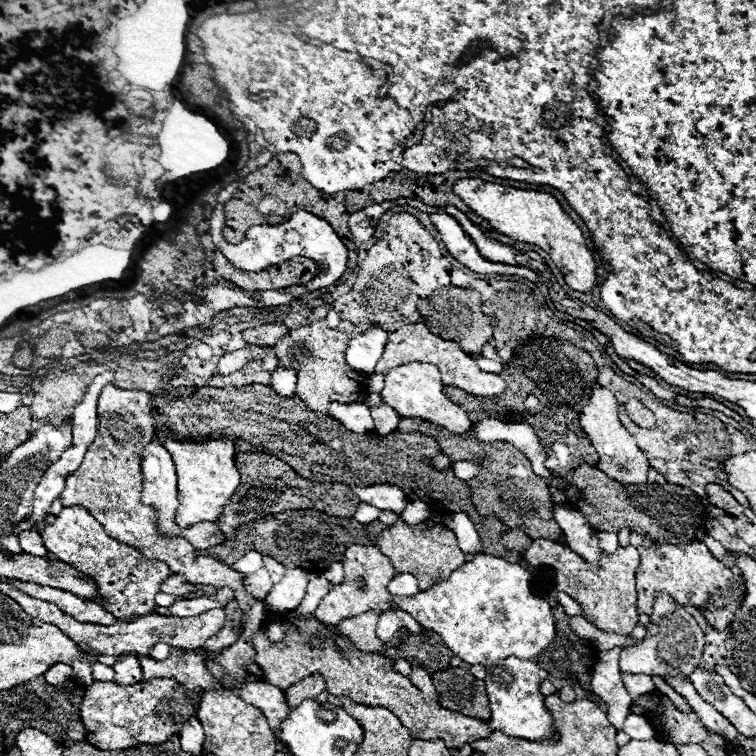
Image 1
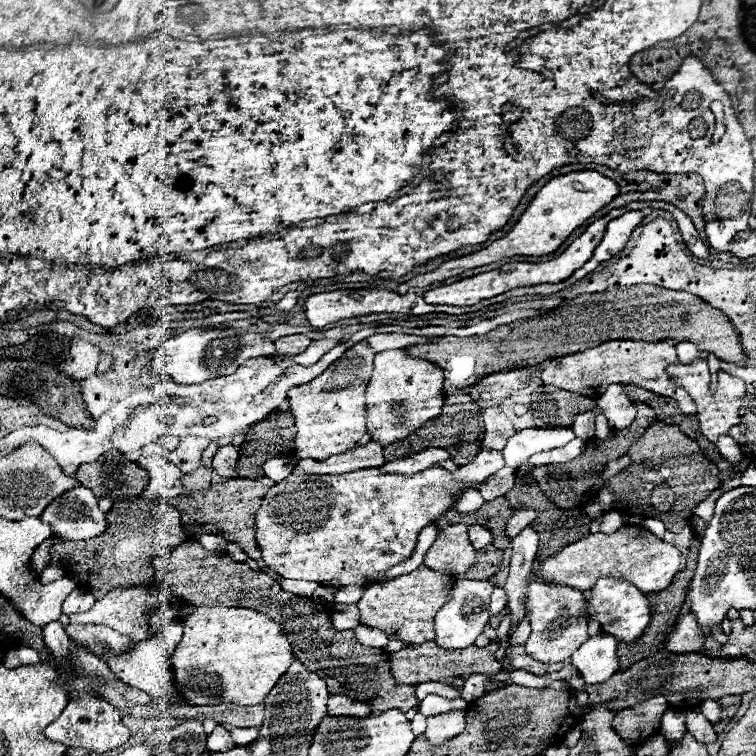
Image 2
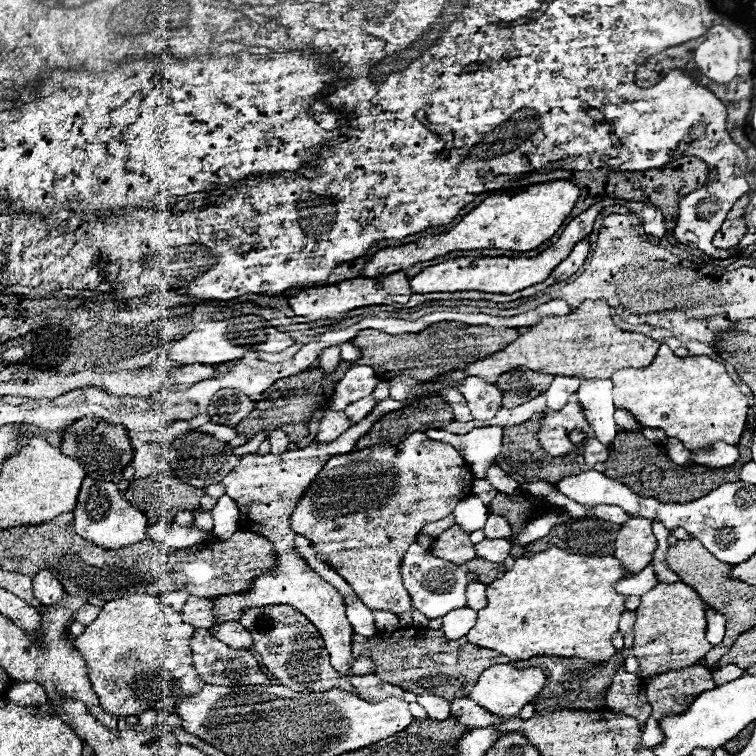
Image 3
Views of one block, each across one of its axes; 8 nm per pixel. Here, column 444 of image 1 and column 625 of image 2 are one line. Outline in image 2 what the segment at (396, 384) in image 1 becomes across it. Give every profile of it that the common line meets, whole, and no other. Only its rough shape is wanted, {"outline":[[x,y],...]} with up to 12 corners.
{"outline":[[622,384],[608,386],[598,408],[614,430],[628,428],[636,406]]}

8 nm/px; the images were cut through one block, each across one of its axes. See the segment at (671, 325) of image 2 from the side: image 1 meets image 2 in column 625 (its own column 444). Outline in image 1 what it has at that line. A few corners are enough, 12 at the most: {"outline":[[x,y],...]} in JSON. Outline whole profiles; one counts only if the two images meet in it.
{"outline":[[438,288],[418,302],[432,334],[468,354],[492,340],[480,294]]}

